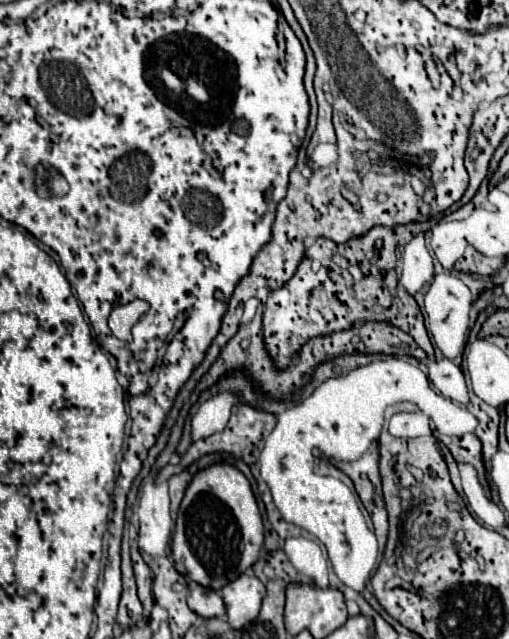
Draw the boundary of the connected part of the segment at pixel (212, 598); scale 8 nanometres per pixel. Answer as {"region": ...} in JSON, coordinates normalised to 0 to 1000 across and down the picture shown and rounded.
{"region":[[[377,914],[373,933],[369,933],[369,948],[397,967],[428,967],[444,961],[436,933],[420,923],[405,923],[401,917]]]}

